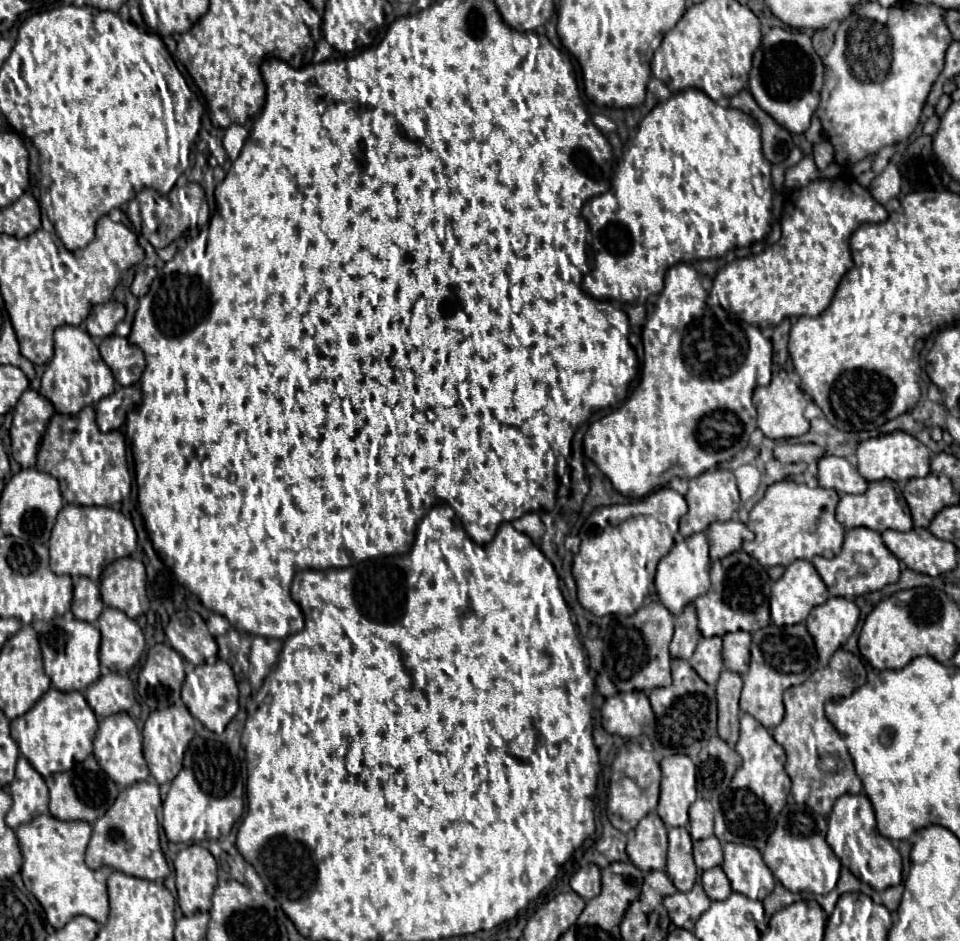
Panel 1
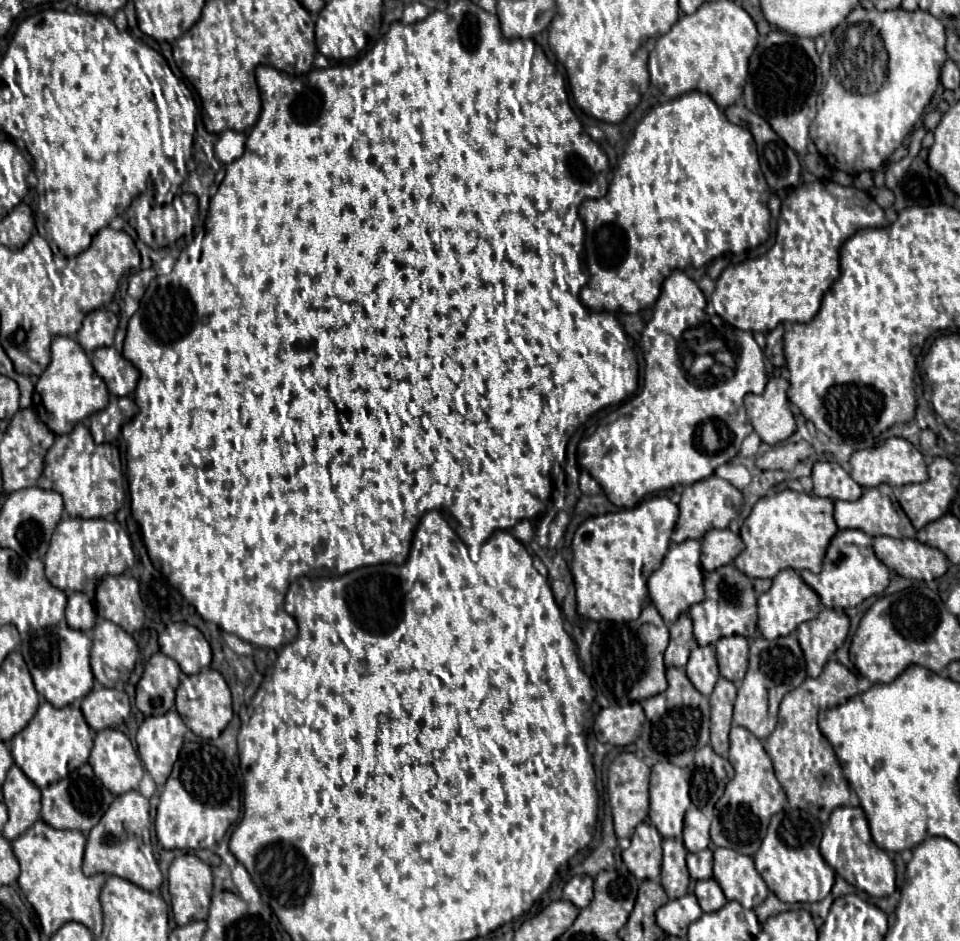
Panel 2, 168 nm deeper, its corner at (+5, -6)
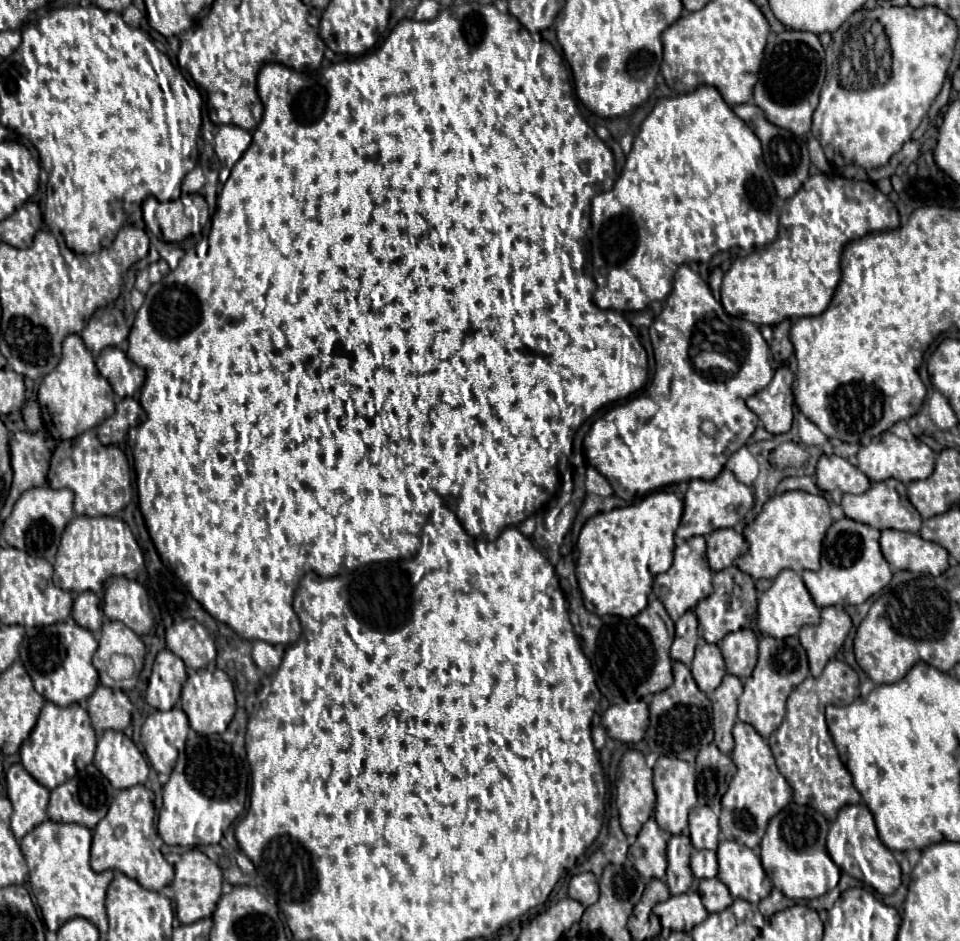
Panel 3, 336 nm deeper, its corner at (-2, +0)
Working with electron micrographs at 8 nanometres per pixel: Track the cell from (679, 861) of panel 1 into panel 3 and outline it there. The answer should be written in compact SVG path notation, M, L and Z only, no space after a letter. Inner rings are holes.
M673 835L667 843L667 887L671 895L685 893L691 887L693 873L689 867L689 857L691 857L693 845L687 835Z

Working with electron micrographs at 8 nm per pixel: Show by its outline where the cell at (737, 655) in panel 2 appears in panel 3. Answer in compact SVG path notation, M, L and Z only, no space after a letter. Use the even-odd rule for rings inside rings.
M751 629L729 633L721 641L721 653L725 657L727 673L737 677L749 677L757 661L757 637Z

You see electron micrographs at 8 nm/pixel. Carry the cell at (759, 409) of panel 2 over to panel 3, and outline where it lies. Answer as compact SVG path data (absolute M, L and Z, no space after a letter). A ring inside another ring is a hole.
M783 365L775 371L773 381L747 399L747 407L761 419L773 435L787 433L793 421L793 371Z

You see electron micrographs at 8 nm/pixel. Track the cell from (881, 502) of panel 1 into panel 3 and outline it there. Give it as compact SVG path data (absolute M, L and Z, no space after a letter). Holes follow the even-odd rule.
M888 479L881 483L873 483L865 493L861 495L843 495L841 507L845 515L853 521L871 525L879 531L883 529L897 529L897 531L911 531L919 533L922 526L922 518L918 511L910 503L907 496L907 486L895 479Z

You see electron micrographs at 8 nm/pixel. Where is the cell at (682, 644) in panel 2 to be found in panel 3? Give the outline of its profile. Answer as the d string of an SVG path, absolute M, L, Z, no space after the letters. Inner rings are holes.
M687 611L677 623L675 623L675 641L671 645L671 659L681 661L687 667L693 661L693 651L697 645L698 637L698 620L695 613Z

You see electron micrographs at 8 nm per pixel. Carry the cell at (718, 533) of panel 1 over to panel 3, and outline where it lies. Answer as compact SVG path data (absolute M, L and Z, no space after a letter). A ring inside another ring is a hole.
M715 529L705 537L707 541L707 561L711 571L719 571L729 567L739 555L747 553L749 545L741 533L733 529Z

